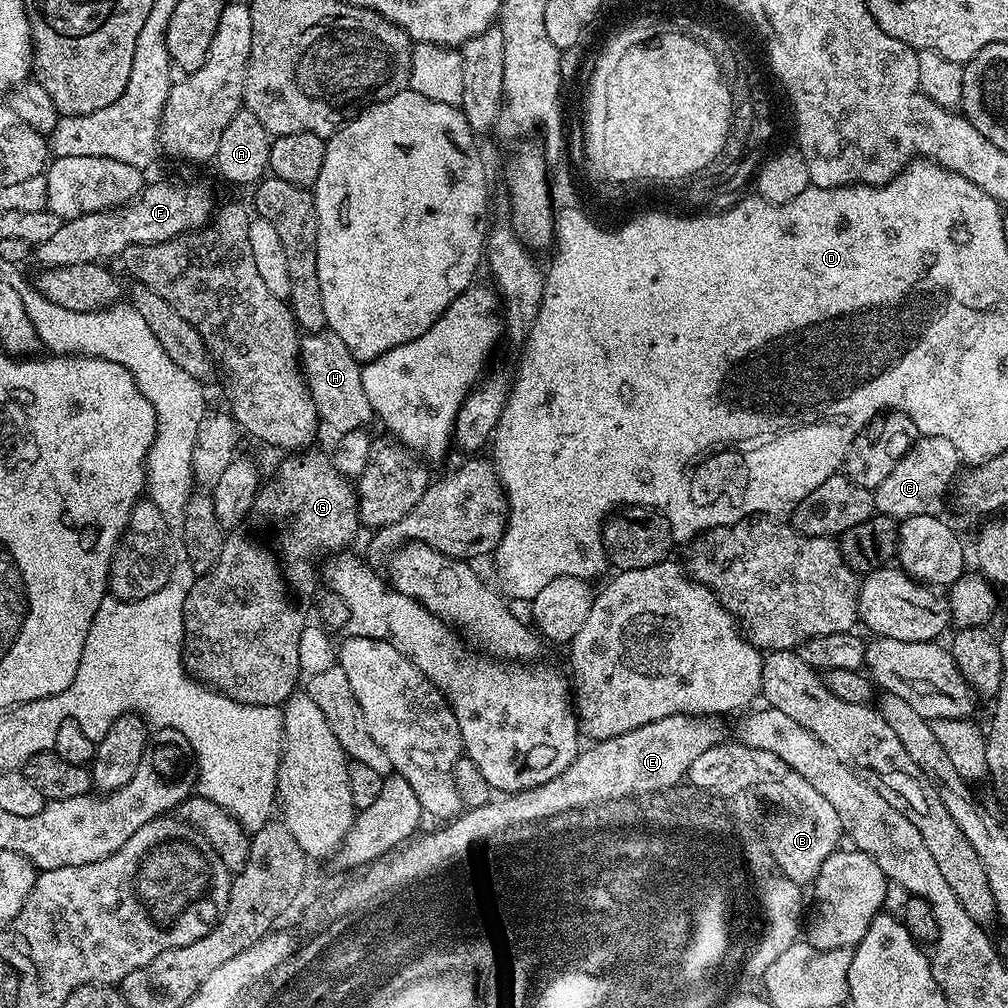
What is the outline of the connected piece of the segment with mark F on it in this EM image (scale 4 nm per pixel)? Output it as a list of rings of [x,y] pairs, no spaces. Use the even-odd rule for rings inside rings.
[[[160,180],[157,184],[149,183],[139,196],[123,207],[104,209],[101,212],[88,213],[73,220],[63,221],[52,237],[46,238],[46,242],[35,245],[34,260],[36,256],[37,262],[44,268],[108,262],[111,256],[123,257],[125,250],[132,244],[161,244],[172,240],[175,236],[183,236],[189,230],[199,230],[209,223],[213,216],[212,192],[206,185],[171,184],[168,180]]]

